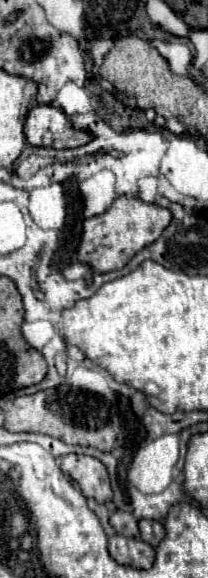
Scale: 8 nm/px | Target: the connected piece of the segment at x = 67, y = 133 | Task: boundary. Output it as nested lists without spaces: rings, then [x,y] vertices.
[[[35,105],[27,113],[25,137],[35,147],[81,147],[87,145],[93,135],[87,129],[75,129],[63,109],[55,105]]]

